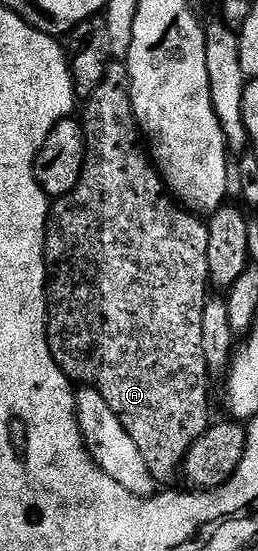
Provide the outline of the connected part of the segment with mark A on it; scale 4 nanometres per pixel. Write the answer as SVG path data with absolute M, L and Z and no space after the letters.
M113 62L108 65L104 81L98 86L98 90L94 90L91 96L87 97L84 108L84 116L82 115L82 123L84 125L84 173L78 182L78 186L74 186L74 190L70 190L70 194L59 197L51 205L48 214L48 229L46 230L46 238L48 241L44 243L44 264L48 268L48 287L46 289L49 305L48 305L48 345L50 346L50 354L54 358L54 362L58 362L58 366L72 381L73 385L83 386L85 388L96 388L98 394L102 394L102 398L106 398L106 403L110 405L110 410L114 410L114 414L118 414L118 422L122 422L122 426L126 426L126 434L130 434L130 438L134 438L135 444L138 445L138 451L142 454L142 458L146 458L146 466L150 466L150 474L156 480L157 485L168 486L172 479L179 477L182 472L182 465L187 456L187 452L194 442L200 438L210 425L208 419L208 384L210 385L210 377L208 374L208 363L206 362L206 354L202 350L202 314L204 306L210 299L210 285L208 279L207 268L207 240L208 240L208 225L199 215L193 214L187 208L181 206L170 195L167 188L164 186L163 180L160 179L160 173L156 170L156 165L150 159L149 149L146 147L145 141L142 139L142 133L139 124L136 122L136 115L132 109L132 83L130 82L130 74L128 73L127 63Z

